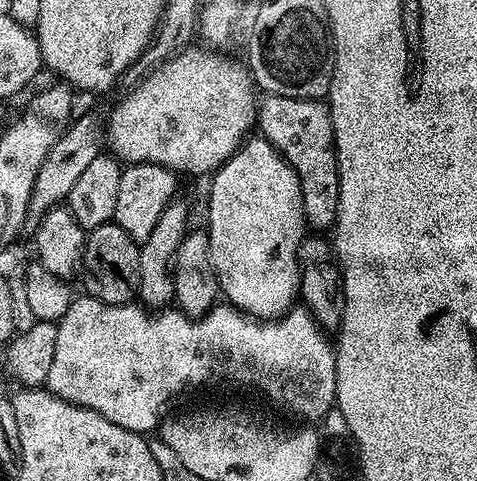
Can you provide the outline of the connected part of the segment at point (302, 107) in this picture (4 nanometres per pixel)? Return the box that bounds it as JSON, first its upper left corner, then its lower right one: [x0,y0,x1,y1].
[257,95,339,233]

